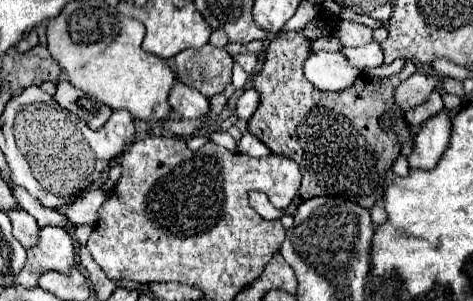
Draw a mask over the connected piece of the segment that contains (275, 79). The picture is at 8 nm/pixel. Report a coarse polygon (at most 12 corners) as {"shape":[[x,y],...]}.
{"shape":[[272,40],[248,126],[314,196],[370,208],[412,140],[392,94],[416,68],[320,92],[310,40]]}

